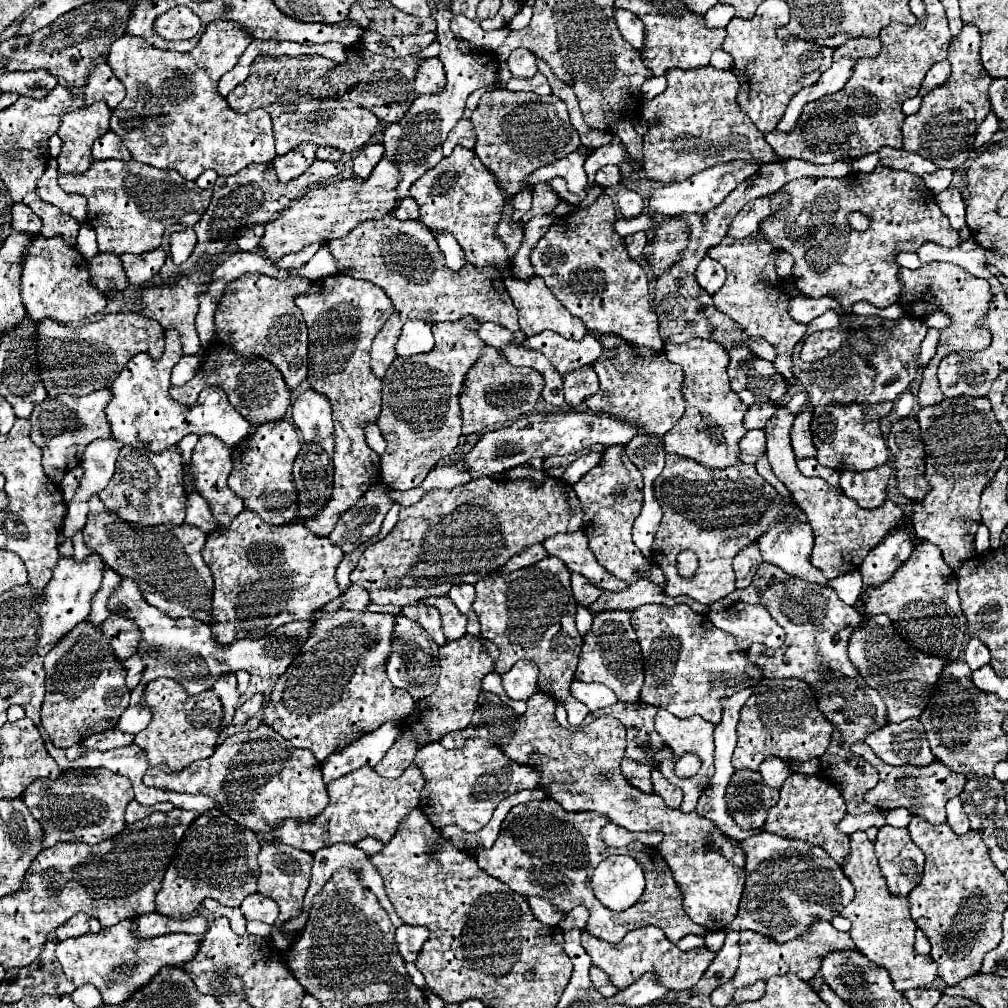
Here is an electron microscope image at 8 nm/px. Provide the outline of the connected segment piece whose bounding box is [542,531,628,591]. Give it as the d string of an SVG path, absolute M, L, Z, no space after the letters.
M582 531L576 533L558 533L550 539L546 539L544 549L548 555L558 557L566 563L570 573L584 575L592 585L604 589L604 591L622 591L628 587L628 583L622 583L620 579L614 579L592 555L588 547L588 539Z

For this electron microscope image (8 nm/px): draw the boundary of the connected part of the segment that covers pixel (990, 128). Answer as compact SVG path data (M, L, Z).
M990 113L986 119L984 119L984 123L978 127L978 133L976 133L976 143L974 143L974 151L978 151L978 149L982 149L990 139L992 139L992 135L998 131L998 119L996 119L996 115L994 113Z

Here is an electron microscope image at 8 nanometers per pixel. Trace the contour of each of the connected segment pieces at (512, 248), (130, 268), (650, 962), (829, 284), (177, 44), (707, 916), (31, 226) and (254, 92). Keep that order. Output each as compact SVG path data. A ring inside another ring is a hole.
M508 197L504 211L502 211L502 219L496 225L496 233L506 243L508 255L514 257L514 253L518 251L518 247L522 243L522 227L520 227L520 223L510 223L510 215L512 215L512 205L510 205L510 197Z
M158 247L154 251L144 253L144 255L130 255L130 253L126 253L126 255L122 255L122 261L124 261L124 271L128 275L128 281L132 285L136 285L136 287L142 287L164 265L166 251L162 247Z
M652 925L630 931L616 945L602 941L602 939L590 935L588 931L582 931L582 947L592 957L592 963L596 967L600 967L618 989L630 987L636 979L640 979L648 971L654 971L658 975L658 981L668 989L690 989L692 985L698 983L698 979L704 975L704 971L710 967L710 963L716 957L716 953L710 951L708 947L700 947L700 949L692 949L692 951L684 953L666 939L662 929L652 927Z
M878 163L872 173L850 173L842 179L794 179L784 185L782 191L788 191L792 195L788 207L762 221L760 233L766 235L776 249L788 251L794 257L794 281L804 295L828 295L840 301L848 313L852 309L852 303L856 301L868 301L880 309L890 307L898 301L898 295L902 295L902 281L898 281L900 265L896 263L896 255L900 251L916 251L924 243L936 243L942 247L958 245L958 231L950 227L950 221L946 219L946 215L942 215L936 197L926 191L922 179L914 173L882 167L882 163ZM854 211L866 213L866 217L870 219L870 227L866 231L854 231L848 225L848 215Z
M198 37L188 39L188 41L174 41L174 43L164 41L164 43L162 43L162 45L164 45L162 49L166 49L166 51L180 51L180 53L186 53L186 51L190 51L196 43L198 43Z
M538 693L526 703L528 711L518 727L514 727L510 743L502 745L502 751L516 763L542 769L540 787L566 811L596 811L628 831L664 833L660 855L672 869L674 881L680 887L686 915L706 931L726 929L738 913L746 877L740 843L726 839L696 811L686 815L666 807L660 795L642 793L630 787L620 773L626 749L626 727L622 727L618 719L598 717L578 731L568 731L556 721L552 699L546 693Z
M16 203L14 211L12 211L12 225L14 225L14 231L36 235L36 233L40 233L42 221L30 207L26 207L22 203Z
M258 55L252 63L250 77L244 83L240 83L226 99L236 113L246 113L250 109L262 107L272 115L278 155L286 155L302 141L312 141L316 145L330 145L338 147L342 153L352 153L364 147L368 139L376 133L378 117L352 101L310 97L308 93L310 83L324 77L334 67L336 67L334 61L320 55L300 55L300 57Z

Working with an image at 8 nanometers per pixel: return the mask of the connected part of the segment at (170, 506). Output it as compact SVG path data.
M128 445L120 449L118 463L116 463L116 473L108 487L98 495L100 501L114 511L120 519L126 523L140 523L140 525L158 525L158 523L182 523L184 521L184 503L186 503L186 493L184 493L184 483L182 483L182 459L178 453L178 447L170 447L164 453L152 453L146 447L134 447L130 449Z

